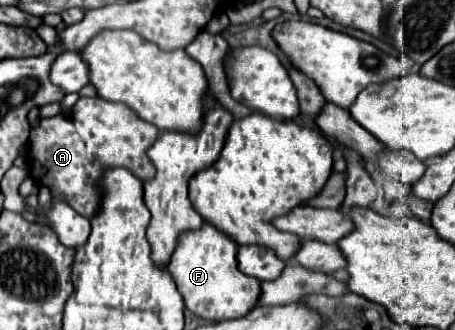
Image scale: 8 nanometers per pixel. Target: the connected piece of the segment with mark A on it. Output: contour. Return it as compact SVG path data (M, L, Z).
M80 97L72 115L54 115L40 119L28 141L28 159L32 175L38 183L50 187L52 195L68 199L74 211L92 217L98 209L100 191L96 187L106 167L128 167L142 181L152 179L152 163L148 163L148 143L156 139L158 127L142 121L124 103L104 101L102 97Z

